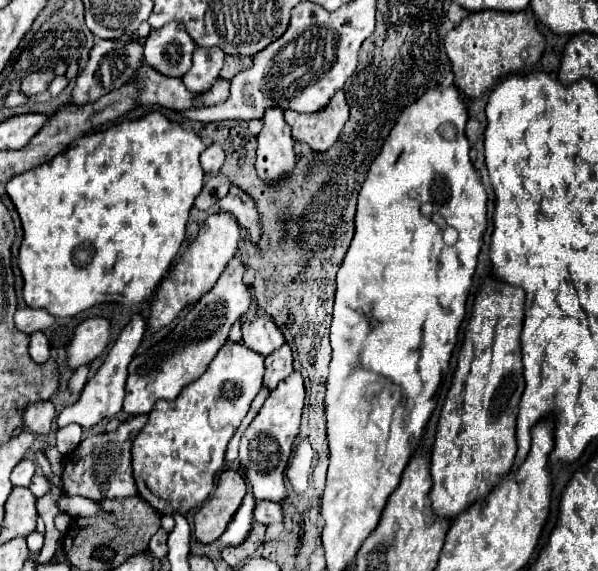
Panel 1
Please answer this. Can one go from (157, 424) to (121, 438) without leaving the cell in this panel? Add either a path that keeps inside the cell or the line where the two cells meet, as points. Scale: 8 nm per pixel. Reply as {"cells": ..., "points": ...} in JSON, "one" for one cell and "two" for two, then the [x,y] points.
{"cells":"two","points":[[138,495],[131,466],[131,446],[133,438],[137,436],[147,423],[148,414]]}

